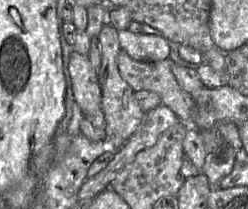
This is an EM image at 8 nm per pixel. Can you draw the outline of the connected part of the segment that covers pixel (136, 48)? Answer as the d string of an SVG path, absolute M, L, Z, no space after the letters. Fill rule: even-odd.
M118 31L120 49L137 61L161 61L170 55L169 41L160 35Z

